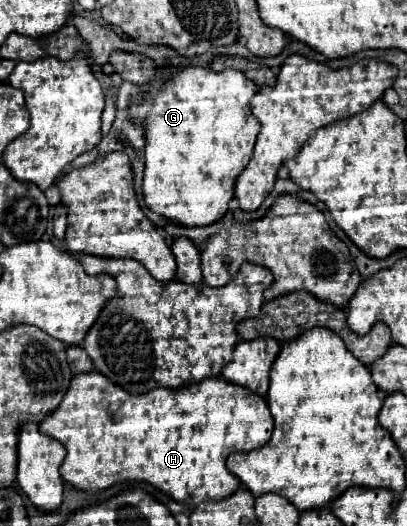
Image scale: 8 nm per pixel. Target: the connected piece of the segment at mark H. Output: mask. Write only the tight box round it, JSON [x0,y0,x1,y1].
[39,370,273,506]

